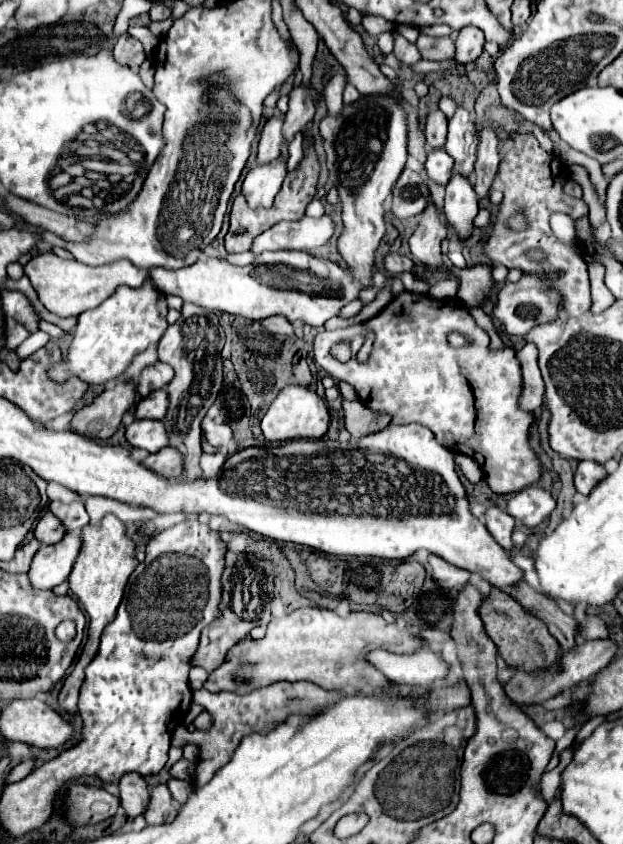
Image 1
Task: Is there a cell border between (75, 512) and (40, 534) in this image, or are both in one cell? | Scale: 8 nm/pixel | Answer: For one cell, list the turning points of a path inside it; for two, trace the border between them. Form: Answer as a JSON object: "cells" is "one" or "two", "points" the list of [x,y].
{"cells":"two","points":[[46,510],[55,515],[56,520],[59,520],[61,522],[61,525],[63,525],[66,533]]}

